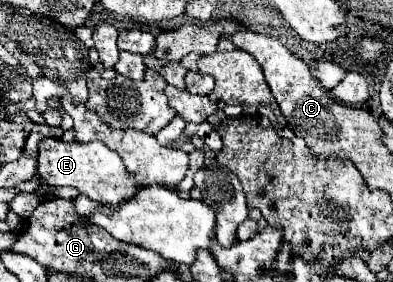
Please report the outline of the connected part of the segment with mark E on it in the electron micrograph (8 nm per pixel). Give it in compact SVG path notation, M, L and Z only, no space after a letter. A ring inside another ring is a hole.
M44 138L38 144L38 174L50 186L72 186L80 194L86 194L96 202L110 204L114 208L120 202L134 198L140 190L134 174L124 168L122 158L102 142L80 144L76 140L62 142L60 138Z

